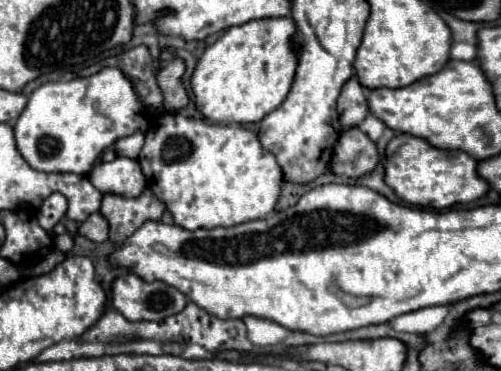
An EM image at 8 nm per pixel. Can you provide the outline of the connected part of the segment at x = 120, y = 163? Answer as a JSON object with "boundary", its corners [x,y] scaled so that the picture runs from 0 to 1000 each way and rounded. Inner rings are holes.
{"boundary":[[[234,423],[222,439],[194,439],[174,482],[202,520],[230,520],[242,531],[273,531],[293,504],[277,439],[253,423]]]}

